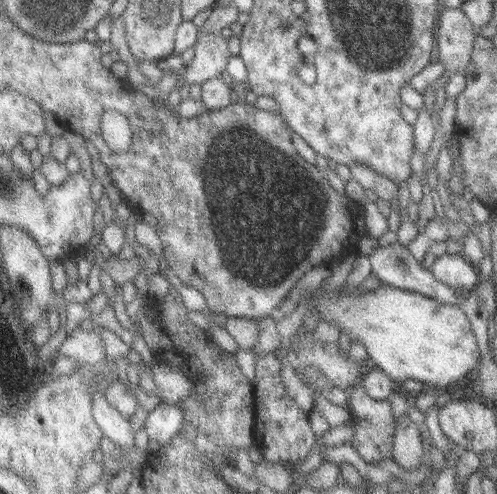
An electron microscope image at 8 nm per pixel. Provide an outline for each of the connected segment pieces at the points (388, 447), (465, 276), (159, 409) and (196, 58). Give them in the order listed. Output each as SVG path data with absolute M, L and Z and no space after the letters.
M358 386L348 389L346 409L351 414L353 424L353 436L351 436L351 448L357 452L361 460L370 465L380 464L383 460L391 462L393 457L393 444L391 437L395 431L396 422L391 418L391 408L386 401L369 399L365 392Z
M444 253L429 258L426 267L437 281L456 291L462 288L472 291L475 286L480 285L476 267L461 253Z
M157 404L151 412L147 412L142 426L147 440L156 442L159 450L172 440L181 429L181 424L179 408L175 408L175 405Z
M202 30L201 34L196 36L193 50L193 57L184 63L183 82L188 85L200 85L209 78L219 77L230 57L226 40L219 33L208 30Z

